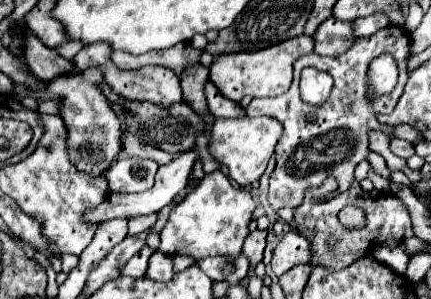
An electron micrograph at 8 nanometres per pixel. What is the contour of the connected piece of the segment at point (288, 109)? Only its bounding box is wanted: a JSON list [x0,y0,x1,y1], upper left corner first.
[246,26,410,210]

